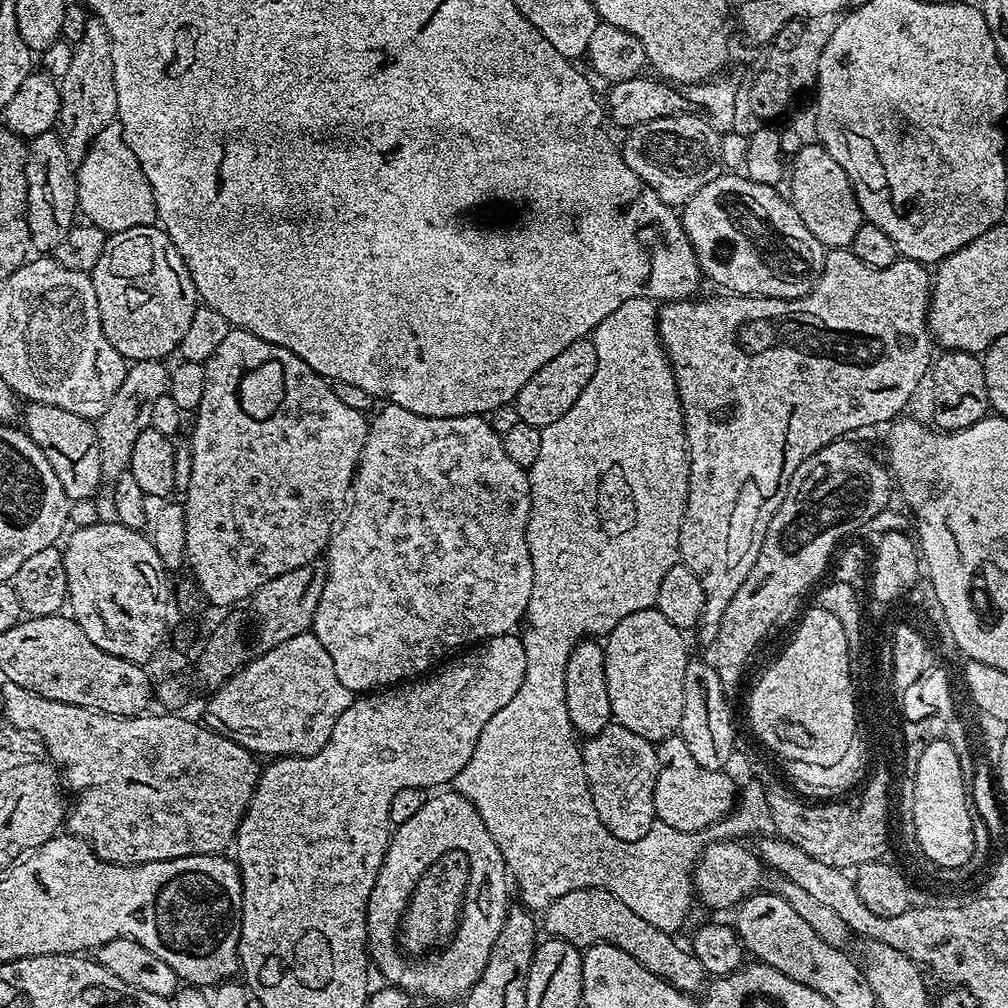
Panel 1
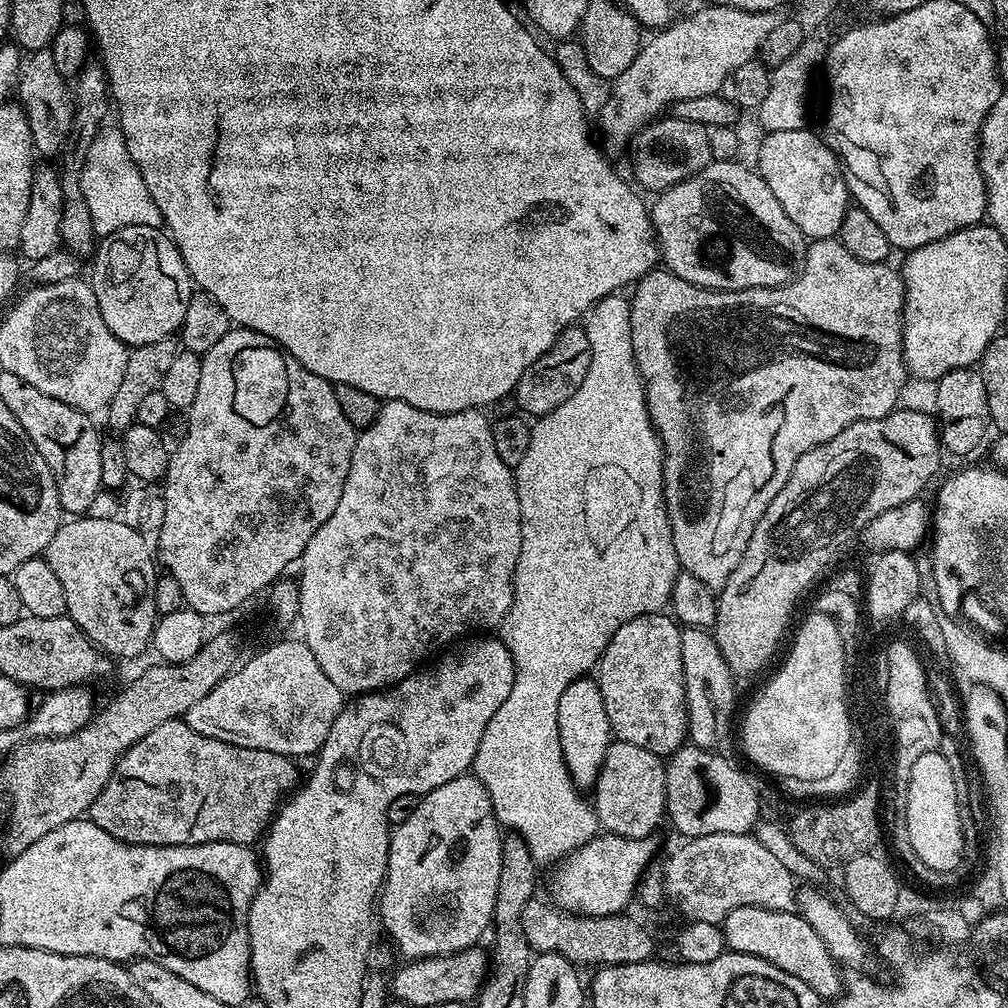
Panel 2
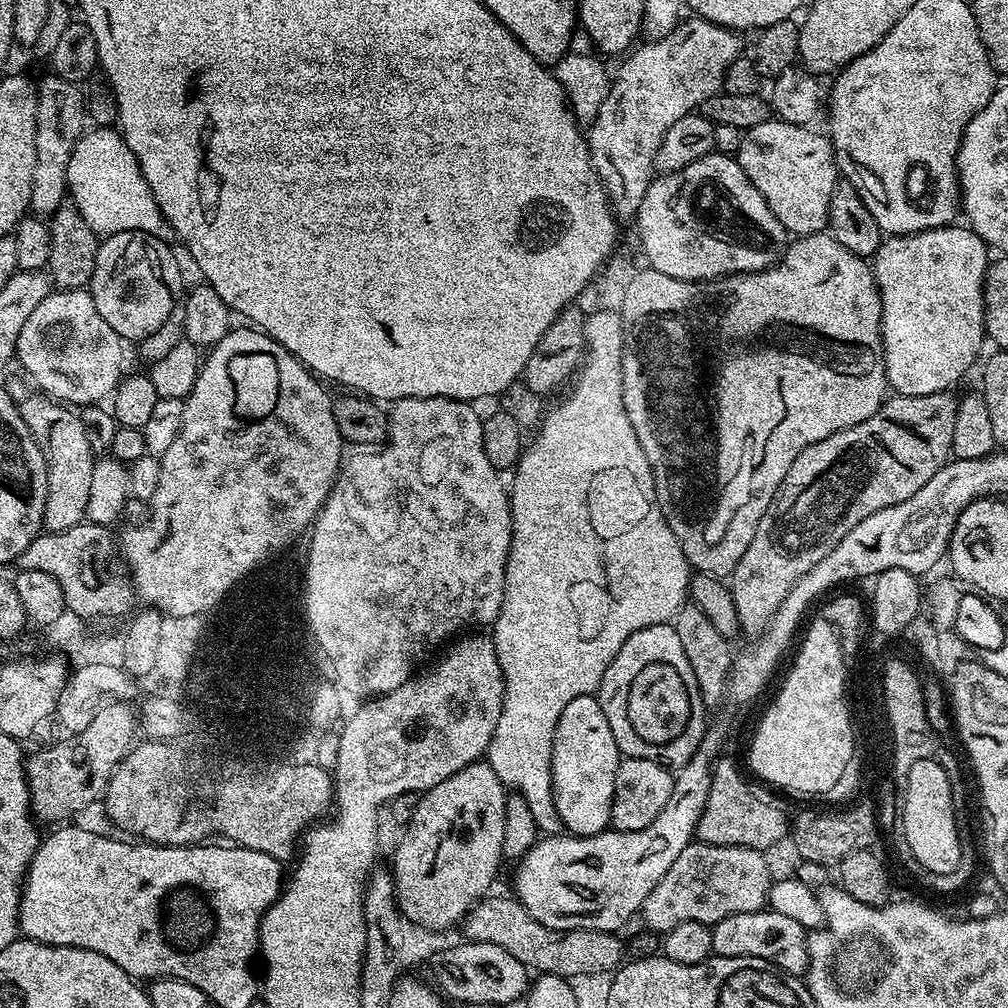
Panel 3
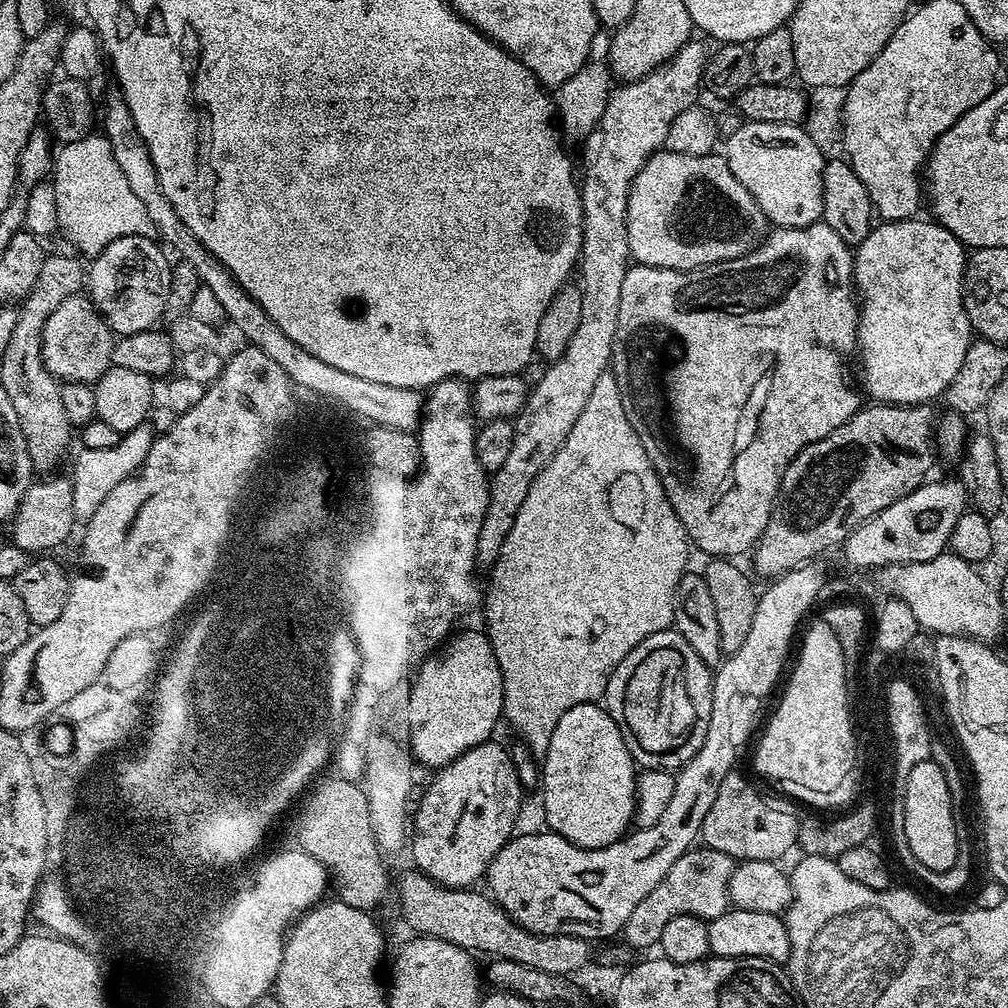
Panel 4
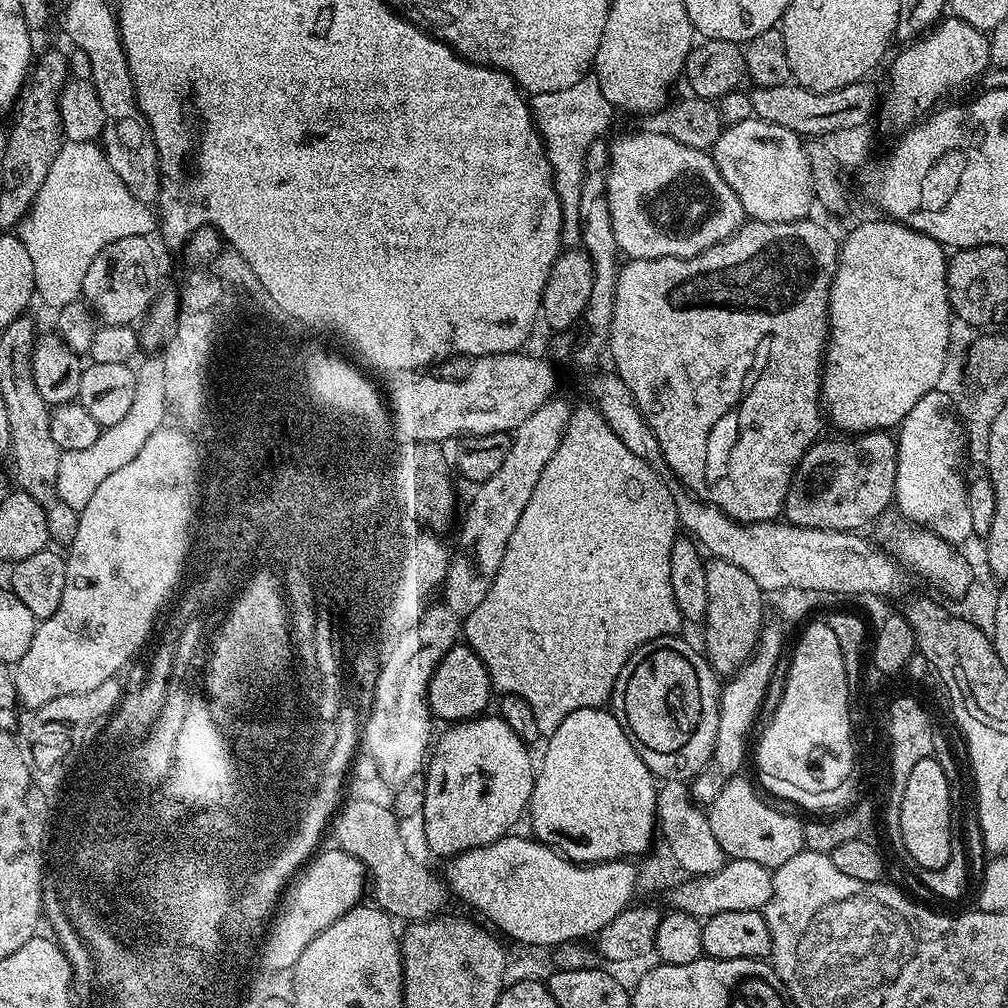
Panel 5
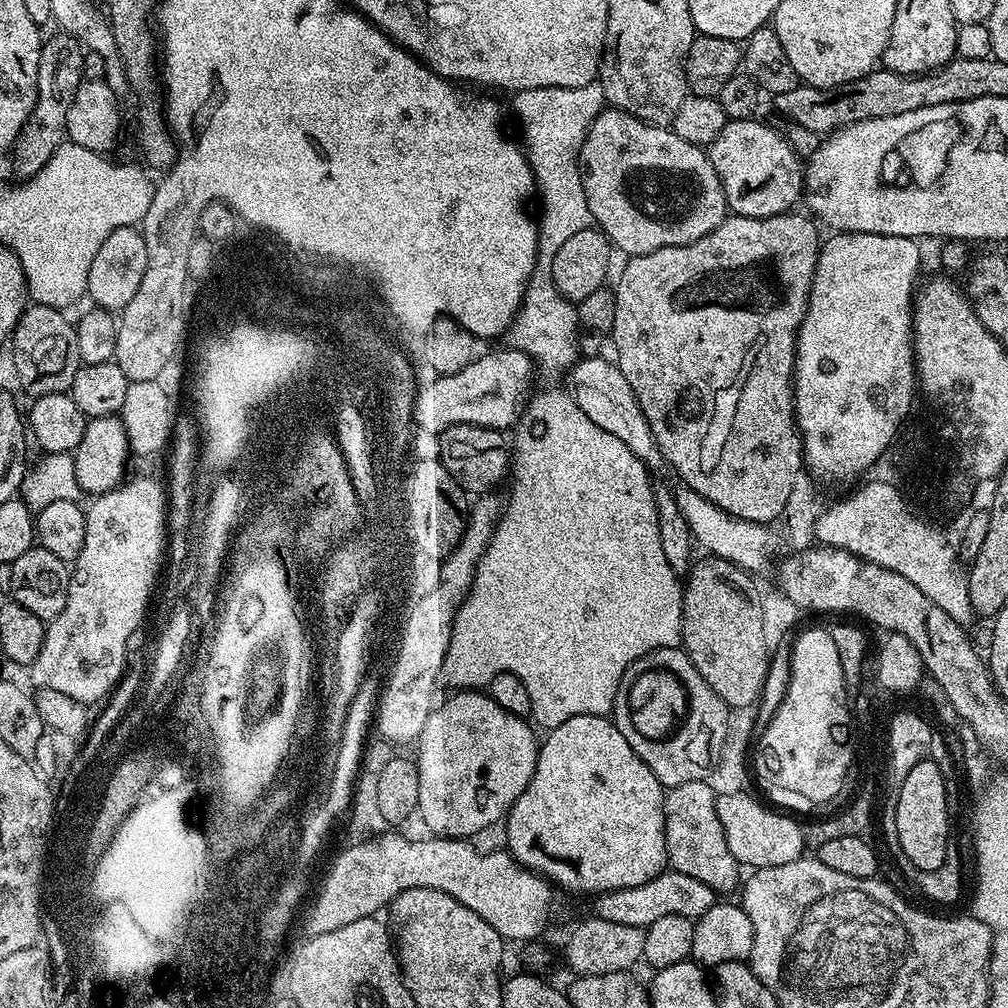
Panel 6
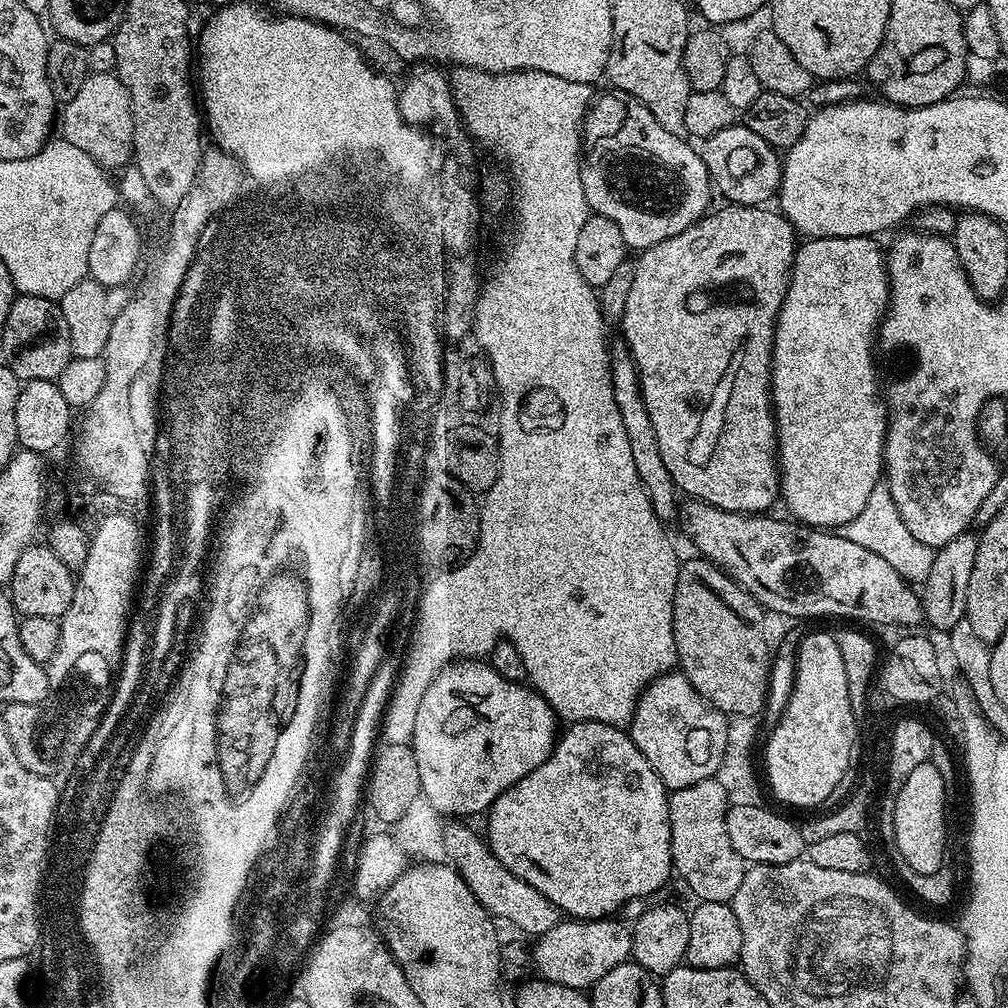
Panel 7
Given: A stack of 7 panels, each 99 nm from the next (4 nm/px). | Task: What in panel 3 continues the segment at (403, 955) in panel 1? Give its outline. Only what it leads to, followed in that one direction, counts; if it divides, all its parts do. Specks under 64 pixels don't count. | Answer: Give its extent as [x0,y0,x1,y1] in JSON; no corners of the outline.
[390,762,506,933]

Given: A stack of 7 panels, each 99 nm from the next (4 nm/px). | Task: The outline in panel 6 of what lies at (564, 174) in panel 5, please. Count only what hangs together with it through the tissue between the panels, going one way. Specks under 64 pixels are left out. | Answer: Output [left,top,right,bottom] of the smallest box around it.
[511,82,606,265]

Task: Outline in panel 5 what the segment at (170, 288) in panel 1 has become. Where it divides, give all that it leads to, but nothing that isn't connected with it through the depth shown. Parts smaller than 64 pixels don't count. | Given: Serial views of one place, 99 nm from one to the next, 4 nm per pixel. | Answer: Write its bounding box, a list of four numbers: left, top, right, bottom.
[82,236,161,325]

